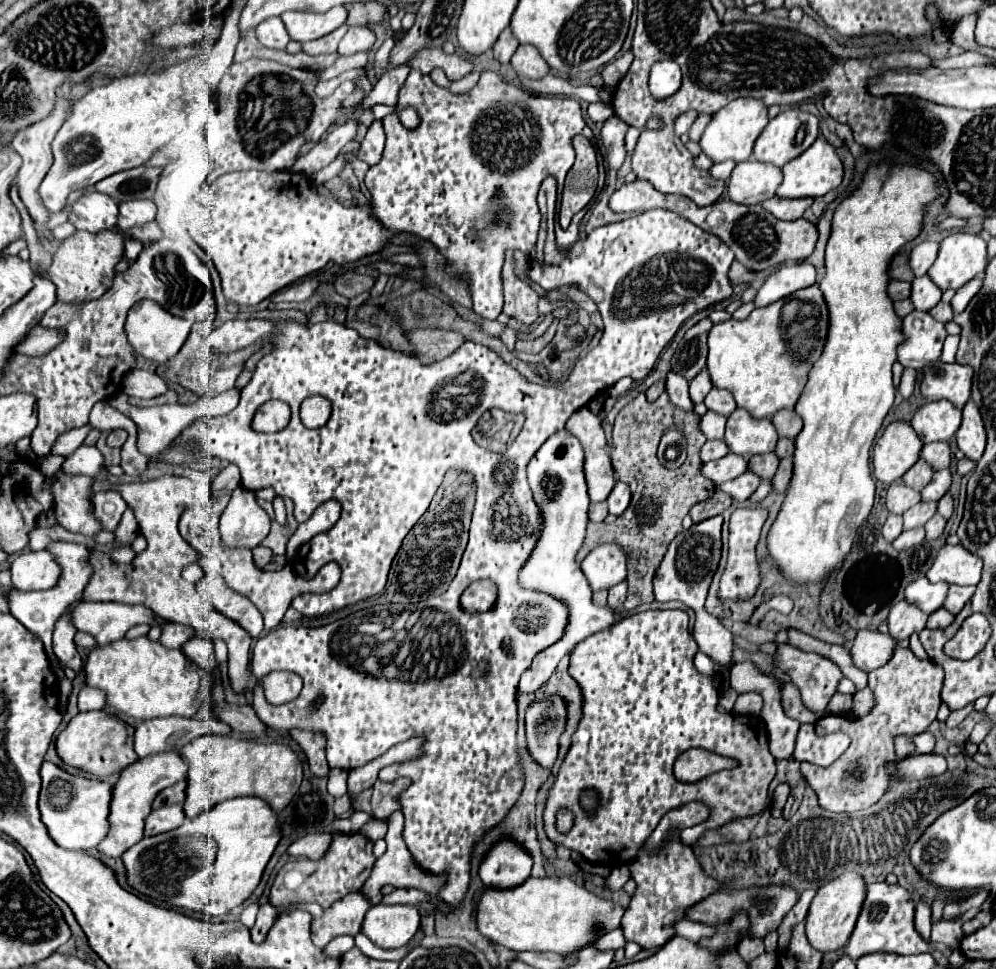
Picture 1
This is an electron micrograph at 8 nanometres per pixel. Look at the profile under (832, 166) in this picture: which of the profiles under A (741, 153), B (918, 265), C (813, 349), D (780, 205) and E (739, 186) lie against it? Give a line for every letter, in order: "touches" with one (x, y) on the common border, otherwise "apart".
A: apart
B: apart
C: apart
D: touches (793, 198)
E: touches (781, 181)

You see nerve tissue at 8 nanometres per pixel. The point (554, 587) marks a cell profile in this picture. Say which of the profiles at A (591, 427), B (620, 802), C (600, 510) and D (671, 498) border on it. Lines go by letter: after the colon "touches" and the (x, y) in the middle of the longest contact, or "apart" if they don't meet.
A: touches (583, 461)
B: touches (600, 630)
C: touches (588, 512)
D: touches (581, 545)

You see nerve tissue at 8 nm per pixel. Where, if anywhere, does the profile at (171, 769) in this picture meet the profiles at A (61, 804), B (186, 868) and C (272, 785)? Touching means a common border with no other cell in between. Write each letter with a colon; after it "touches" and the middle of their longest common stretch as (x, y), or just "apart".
A: touches (109, 815)
B: touches (132, 846)
C: touches (185, 762)

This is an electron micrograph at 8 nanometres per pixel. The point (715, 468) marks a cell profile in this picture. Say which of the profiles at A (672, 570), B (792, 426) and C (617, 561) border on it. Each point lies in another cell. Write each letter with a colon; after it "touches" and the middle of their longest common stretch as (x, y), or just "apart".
A: apart
B: apart
C: apart

